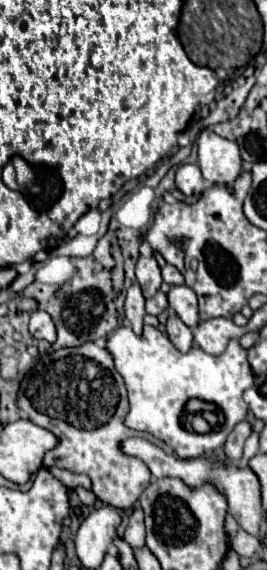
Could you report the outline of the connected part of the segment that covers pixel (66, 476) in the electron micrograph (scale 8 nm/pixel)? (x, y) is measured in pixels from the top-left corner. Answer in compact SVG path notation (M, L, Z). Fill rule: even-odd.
M53 467L51 469L53 475L57 479L61 479L69 489L75 489L77 485L85 487L85 489L91 489L91 483L89 483L89 477L87 475L79 475L79 473L73 473L73 471L65 471L65 469L59 469L59 467Z

